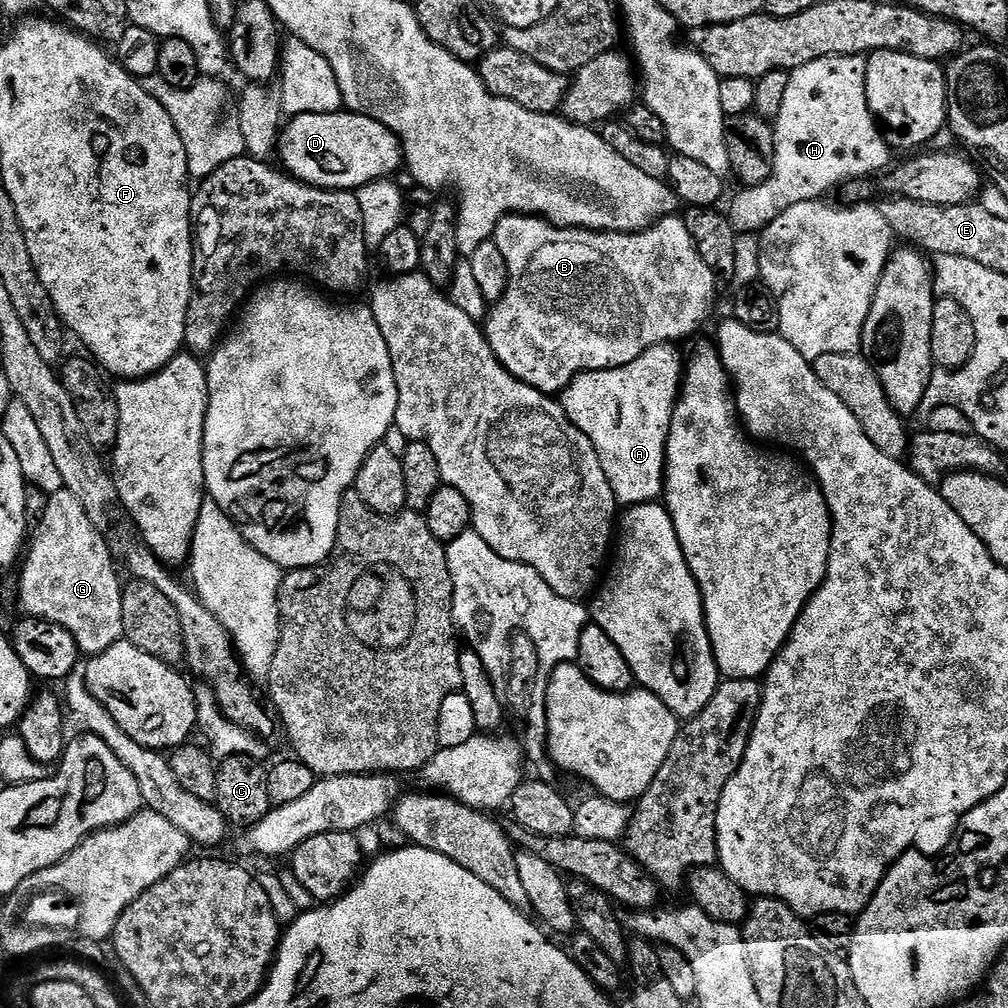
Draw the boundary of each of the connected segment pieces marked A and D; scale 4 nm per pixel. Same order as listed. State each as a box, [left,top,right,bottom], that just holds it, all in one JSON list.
[[559,344,686,506],[279,110,402,190]]

